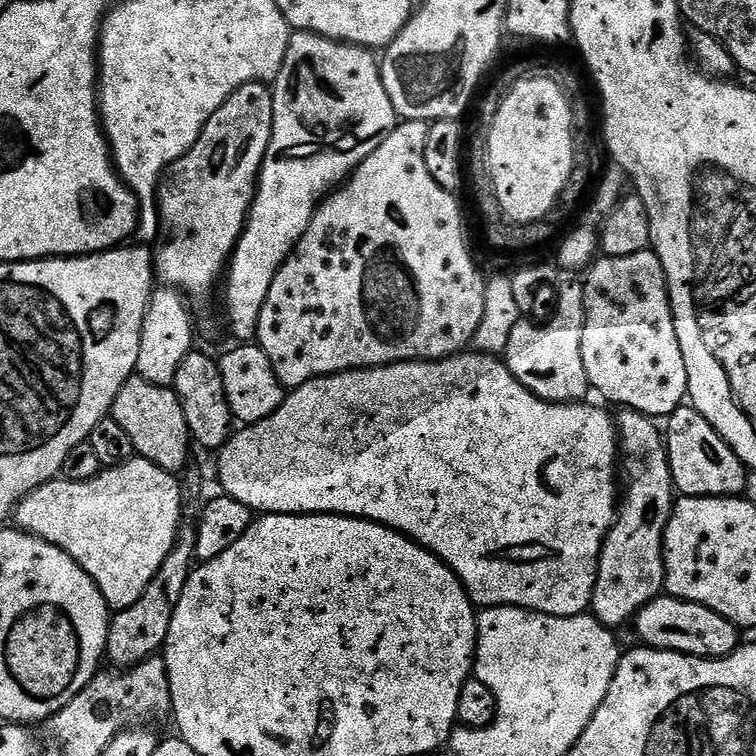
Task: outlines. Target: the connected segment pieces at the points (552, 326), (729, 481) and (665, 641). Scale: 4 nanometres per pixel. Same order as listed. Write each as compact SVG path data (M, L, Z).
M583 283L568 284L556 300L556 313L545 324L531 324L522 318L510 333L508 348L502 353L510 374L538 398L550 404L574 404L589 395L590 385L582 366L582 330L584 329Z
M681 406L667 417L666 447L675 491L686 496L740 496L748 472L730 446L691 406Z
M661 594L656 599L651 600L634 617L635 624L637 634L644 639L641 641L647 647L660 648L664 652L680 652L683 656L702 656L705 658L731 656L741 643L741 633L736 625L731 624L726 618L722 618L722 614L718 614L701 604L676 600L667 594Z

